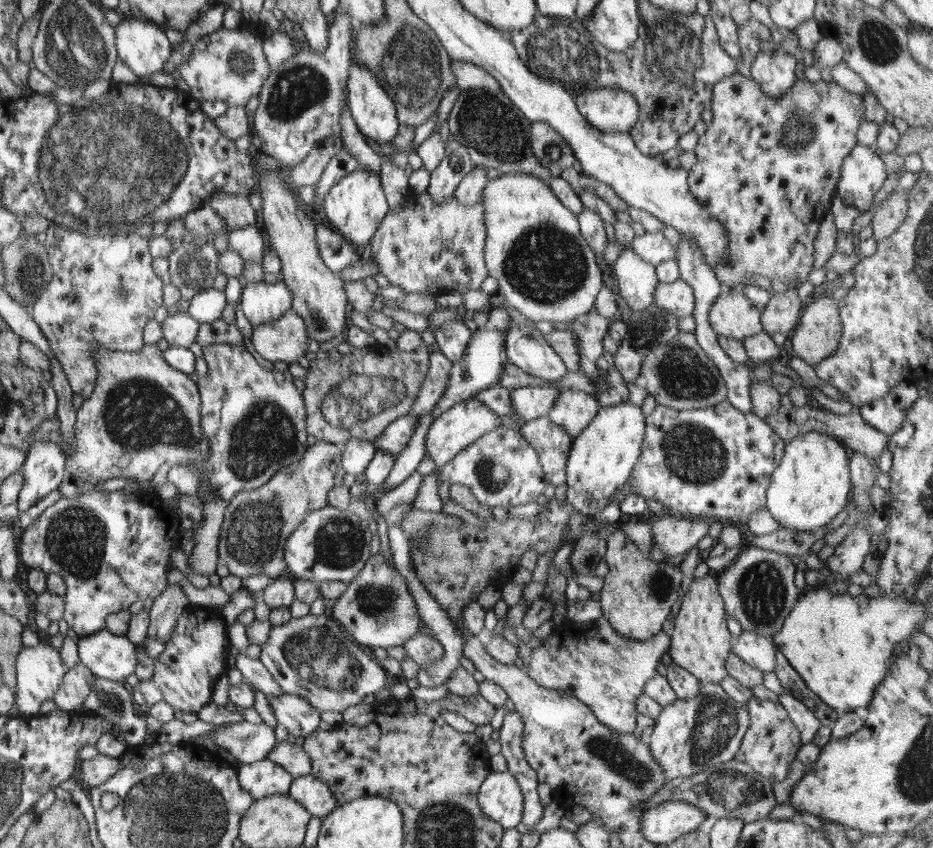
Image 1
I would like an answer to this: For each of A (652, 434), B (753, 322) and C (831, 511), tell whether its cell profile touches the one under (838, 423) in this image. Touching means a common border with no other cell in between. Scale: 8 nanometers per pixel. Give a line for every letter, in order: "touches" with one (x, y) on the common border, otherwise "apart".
A: touches (774, 430)
B: apart
C: touches (818, 432)

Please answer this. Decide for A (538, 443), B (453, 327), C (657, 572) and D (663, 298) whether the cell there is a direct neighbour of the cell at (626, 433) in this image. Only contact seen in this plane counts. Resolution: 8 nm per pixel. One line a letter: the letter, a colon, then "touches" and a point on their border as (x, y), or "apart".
A: touches (566, 461)
B: apart
C: apart
D: apart

